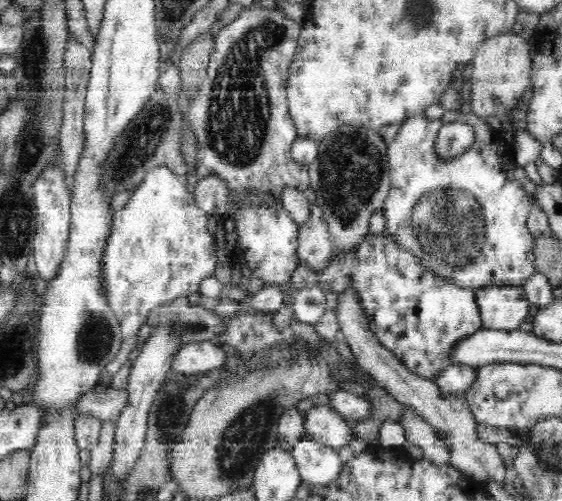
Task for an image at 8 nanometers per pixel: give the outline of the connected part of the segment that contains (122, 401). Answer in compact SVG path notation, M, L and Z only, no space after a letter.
M92 388L84 392L82 399L76 405L76 418L93 416L101 422L113 420L118 422L120 414L128 406L128 389Z

